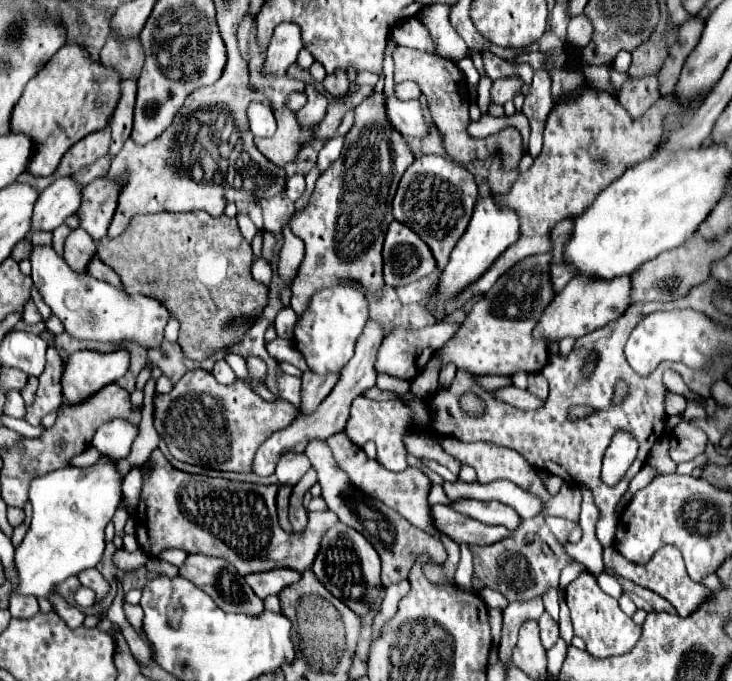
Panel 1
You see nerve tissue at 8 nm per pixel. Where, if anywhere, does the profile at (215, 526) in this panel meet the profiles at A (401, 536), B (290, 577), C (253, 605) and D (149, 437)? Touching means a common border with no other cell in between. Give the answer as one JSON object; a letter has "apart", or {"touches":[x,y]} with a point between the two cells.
{"A":{"touches":[335,514]},"B":{"touches":[274,568]},"C":{"touches":[221,558]},"D":{"touches":[150,454]}}

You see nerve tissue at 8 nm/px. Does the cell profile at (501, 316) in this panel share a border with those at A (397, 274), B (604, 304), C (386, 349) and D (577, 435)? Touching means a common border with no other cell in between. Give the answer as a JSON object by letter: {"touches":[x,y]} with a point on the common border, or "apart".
{"A":"apart","B":{"touches":[536,322]},"C":{"touches":[447,340]},"D":{"touches":[466,370]}}

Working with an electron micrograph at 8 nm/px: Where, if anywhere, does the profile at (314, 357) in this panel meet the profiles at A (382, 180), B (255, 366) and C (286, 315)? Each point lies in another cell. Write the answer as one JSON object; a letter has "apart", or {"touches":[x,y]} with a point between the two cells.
{"A":{"touches":[320,290]},"B":"apart","C":{"touches":[295,327]}}

